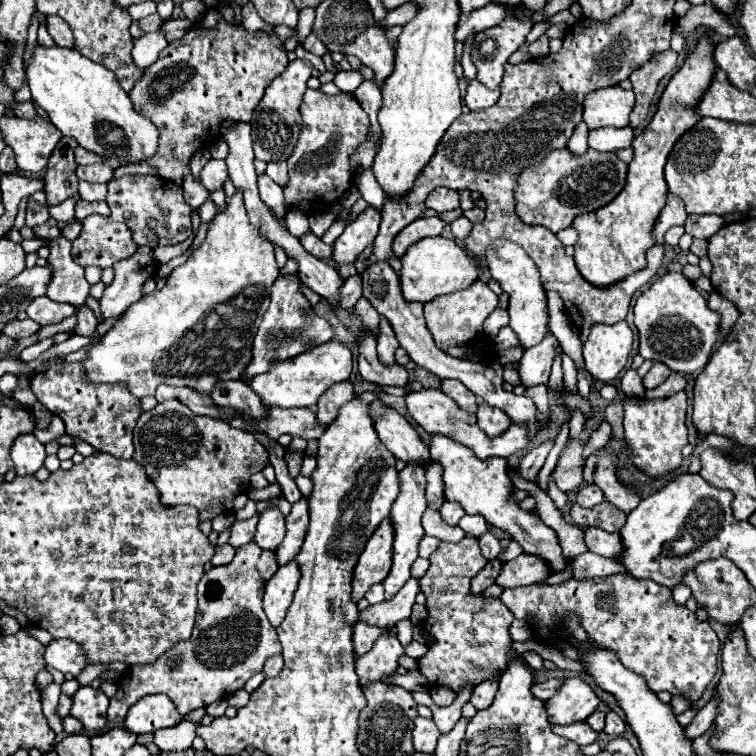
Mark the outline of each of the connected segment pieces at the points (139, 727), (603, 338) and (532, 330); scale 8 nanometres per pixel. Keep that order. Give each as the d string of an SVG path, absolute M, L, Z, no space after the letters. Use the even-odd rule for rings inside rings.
M146 695L128 711L124 727L132 733L154 733L160 727L178 725L184 719L168 695Z
M620 321L620 323L614 323L614 325L596 323L596 325L592 325L590 335L588 335L586 343L584 343L584 365L586 365L586 371L592 375L594 381L610 383L626 367L630 349L632 349L632 329L628 327L626 321Z
M494 239L492 245L486 249L486 259L488 259L488 269L492 273L492 279L500 279L500 287L508 291L510 295L510 327L518 335L524 347L538 345L544 339L546 333L546 321L548 321L548 309L546 309L546 291L540 283L538 267L534 261L526 255L526 251L510 241L510 239ZM512 273L512 275L504 275Z

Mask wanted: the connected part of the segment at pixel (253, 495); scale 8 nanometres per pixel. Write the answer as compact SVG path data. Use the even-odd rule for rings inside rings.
M274 483L274 485L268 485L266 488L257 490L252 489L248 493L248 497L251 499L261 499L261 500L268 500L274 497L274 495L280 495L280 485L278 483Z

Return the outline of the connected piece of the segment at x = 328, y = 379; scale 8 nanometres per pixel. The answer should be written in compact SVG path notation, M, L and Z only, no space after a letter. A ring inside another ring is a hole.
M328 341L312 351L306 351L304 355L298 355L296 359L288 359L284 363L276 363L276 367L272 367L272 371L264 373L264 375L256 375L256 379L252 379L250 389L256 391L256 395L260 395L262 403L272 407L310 407L316 405L318 397L334 383L340 381L348 381L350 373L354 367L354 359L352 359L352 351L340 343L340 341Z

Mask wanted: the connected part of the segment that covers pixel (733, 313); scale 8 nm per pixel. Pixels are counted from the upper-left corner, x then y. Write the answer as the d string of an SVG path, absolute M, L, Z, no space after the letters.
M712 291L712 293L710 293L710 297L708 297L708 305L710 305L710 309L714 309L714 311L720 313L720 317L722 317L722 323L720 323L720 325L722 325L720 337L726 335L726 331L728 331L730 327L734 327L736 319L740 317L738 307L736 307L732 301L728 301L726 297L722 297L718 291Z

